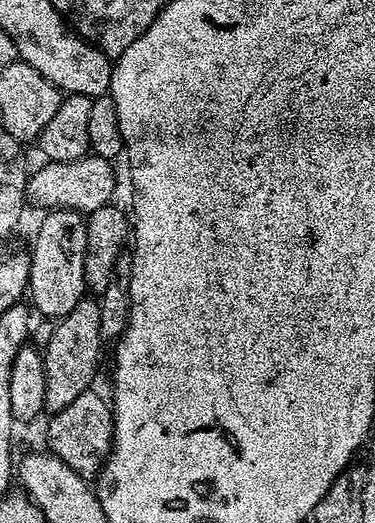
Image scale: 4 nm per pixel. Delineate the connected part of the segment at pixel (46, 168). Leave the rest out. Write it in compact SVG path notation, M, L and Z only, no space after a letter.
M88 155L76 161L49 161L47 165L40 165L27 178L26 200L40 205L40 210L76 209L81 214L92 213L97 207L112 204L115 193L115 169L103 157Z

